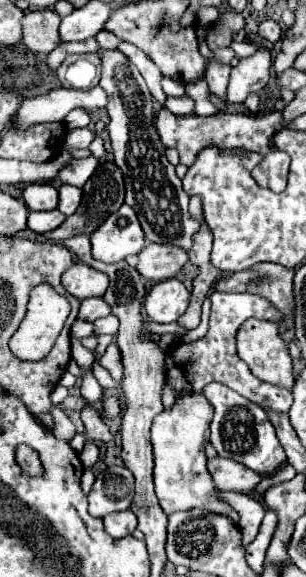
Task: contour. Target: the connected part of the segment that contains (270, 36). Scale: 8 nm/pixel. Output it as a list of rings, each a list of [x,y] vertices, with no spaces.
[[[265,20],[261,26],[259,26],[259,36],[263,38],[263,40],[267,40],[267,42],[279,42],[281,40],[281,26],[279,26],[279,22],[275,22],[275,20]]]

